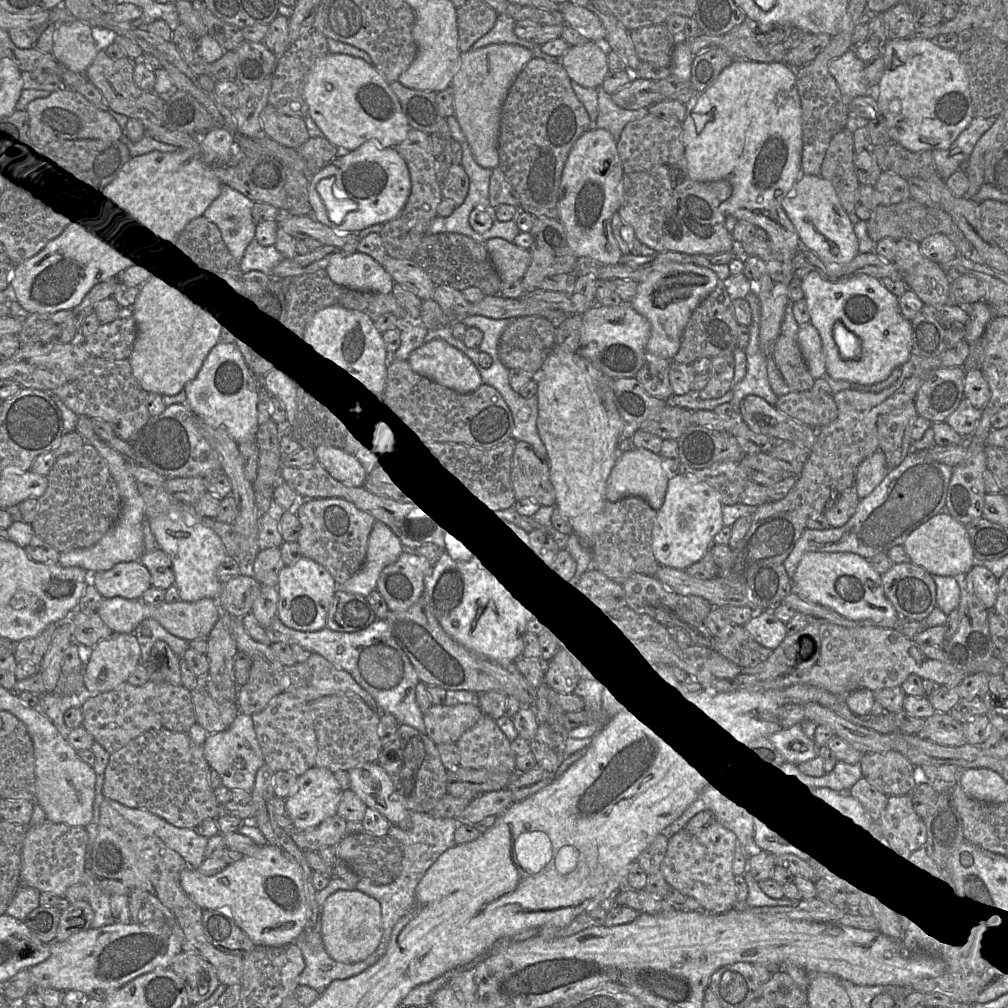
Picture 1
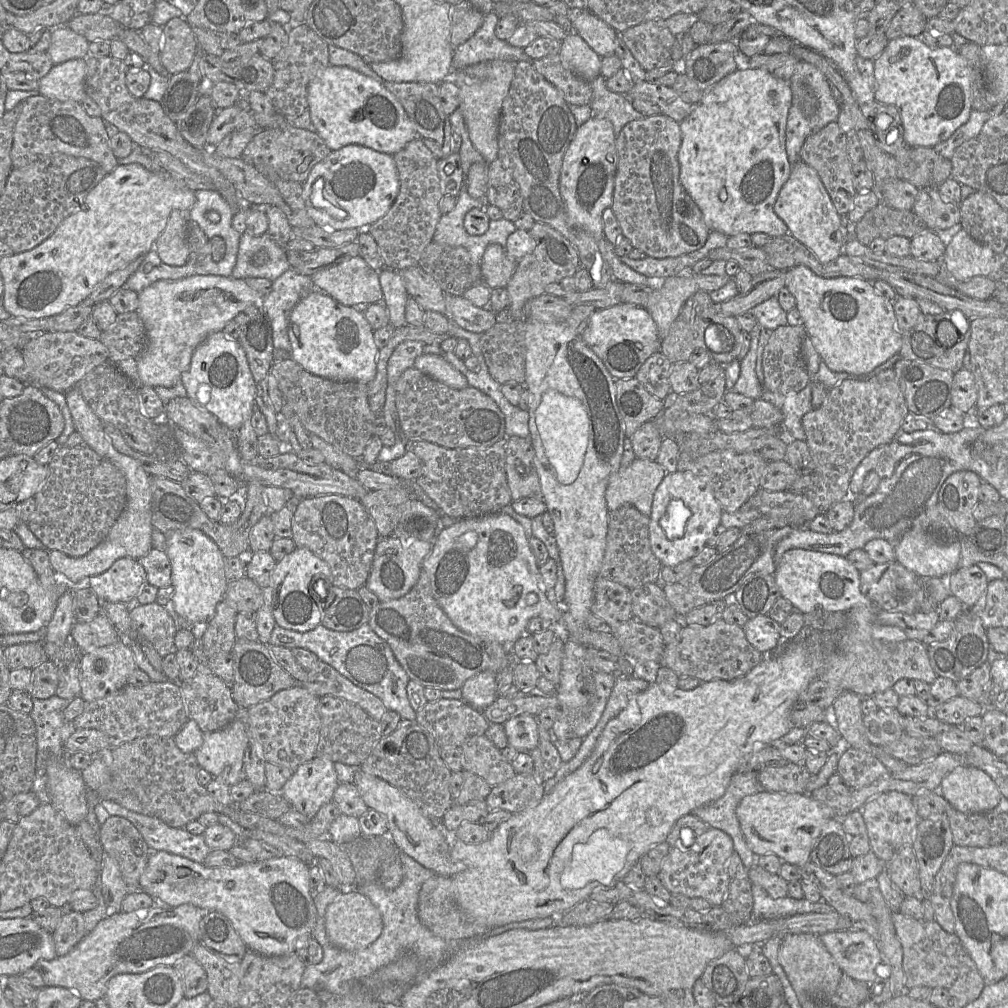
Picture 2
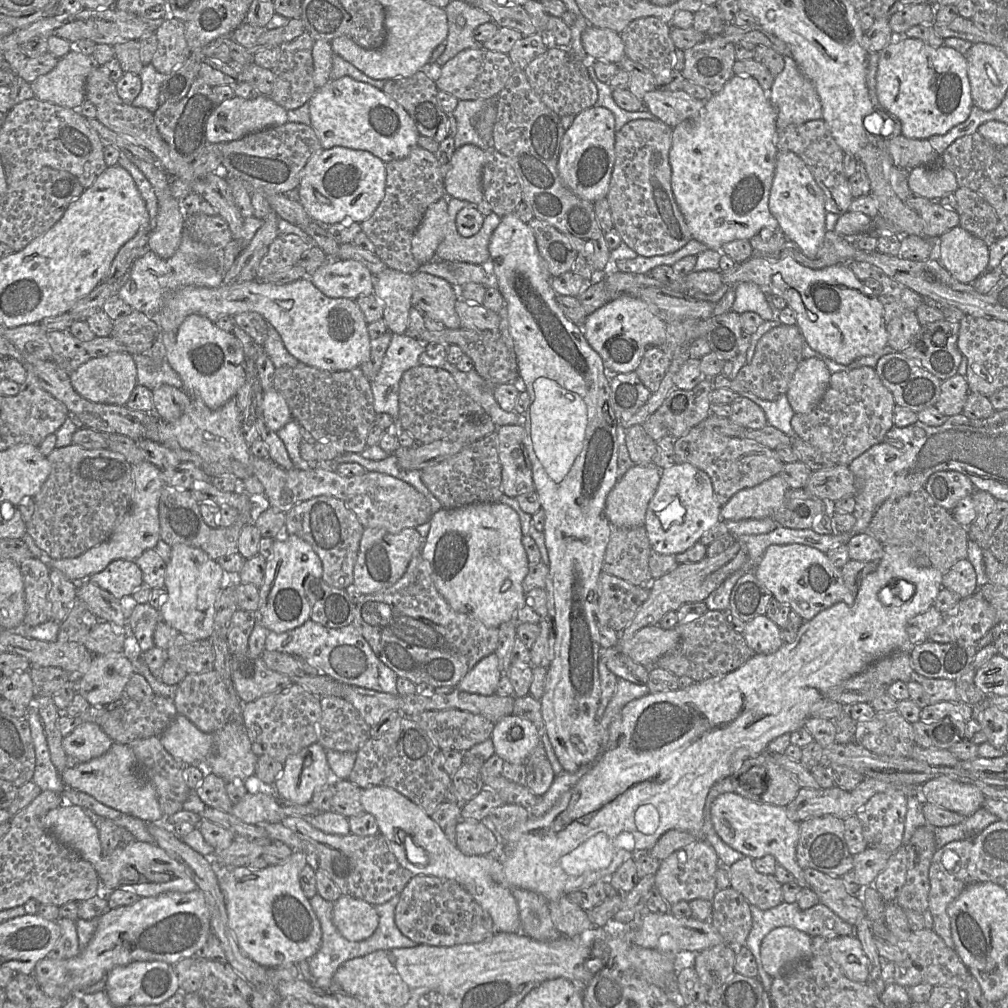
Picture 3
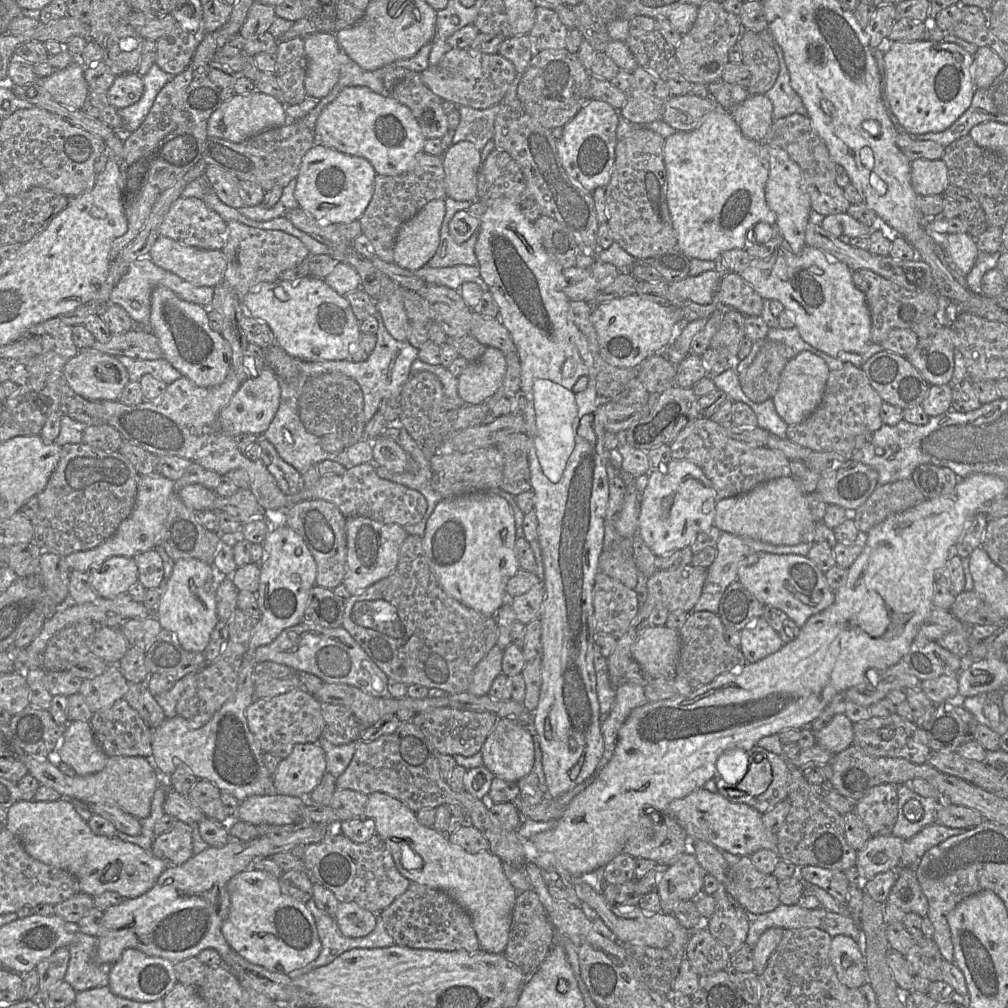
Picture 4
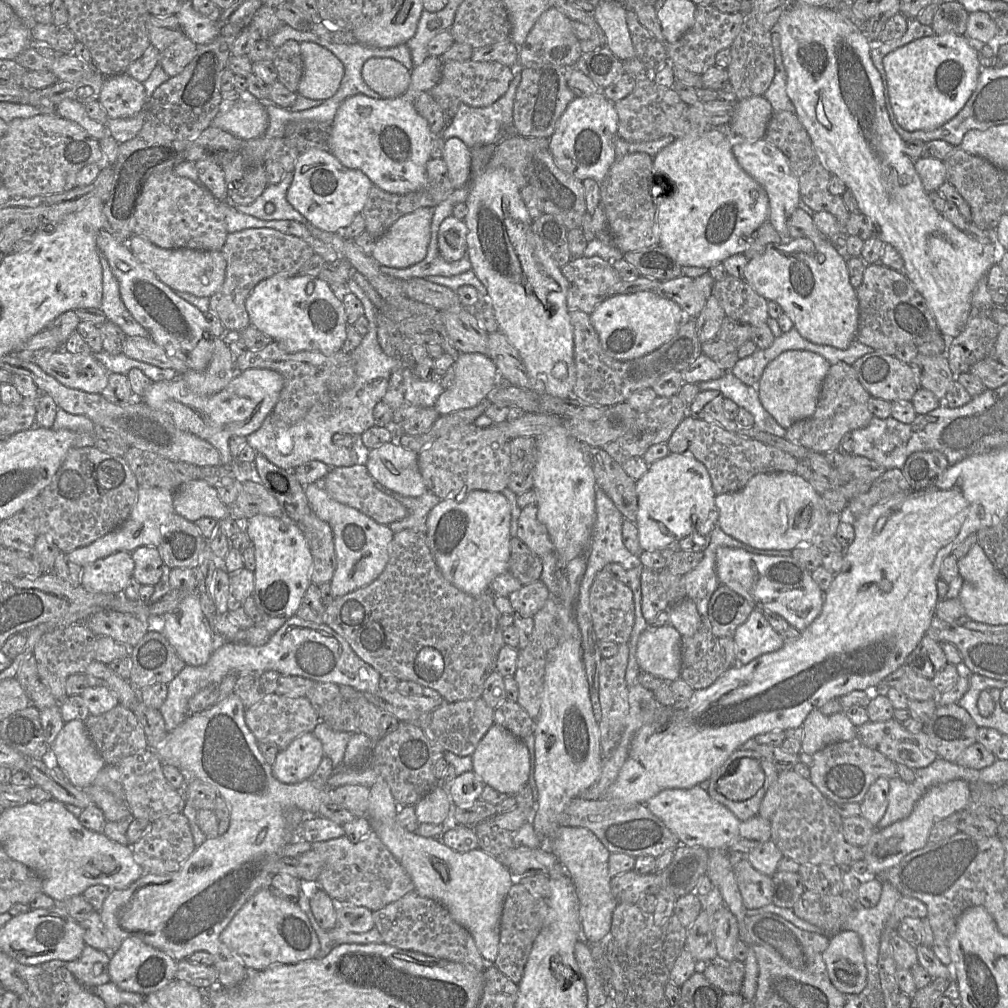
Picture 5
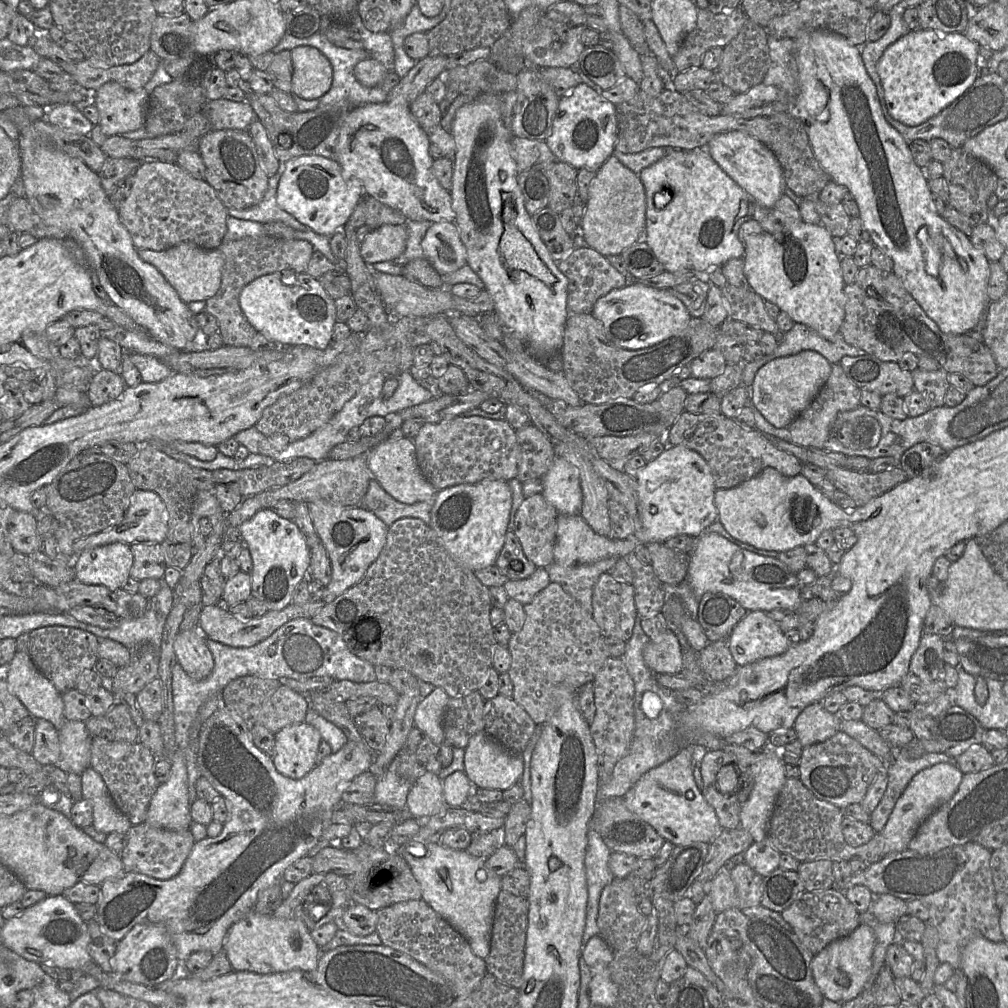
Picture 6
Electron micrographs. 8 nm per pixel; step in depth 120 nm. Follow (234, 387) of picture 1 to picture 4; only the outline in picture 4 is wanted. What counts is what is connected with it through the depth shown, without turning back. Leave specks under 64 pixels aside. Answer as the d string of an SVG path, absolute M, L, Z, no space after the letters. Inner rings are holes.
M157 286L151 294L150 325L146 331L158 339L163 358L183 376L199 387L216 387L225 381L231 367L231 347L210 327L206 308L181 299L167 287Z

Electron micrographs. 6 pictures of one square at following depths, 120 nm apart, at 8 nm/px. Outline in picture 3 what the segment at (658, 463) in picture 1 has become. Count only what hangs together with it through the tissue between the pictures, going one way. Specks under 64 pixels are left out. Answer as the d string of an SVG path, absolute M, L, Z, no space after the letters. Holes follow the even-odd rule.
M653 463L633 465L618 479L605 502L605 513L612 526L643 526L648 505L661 479L661 470Z

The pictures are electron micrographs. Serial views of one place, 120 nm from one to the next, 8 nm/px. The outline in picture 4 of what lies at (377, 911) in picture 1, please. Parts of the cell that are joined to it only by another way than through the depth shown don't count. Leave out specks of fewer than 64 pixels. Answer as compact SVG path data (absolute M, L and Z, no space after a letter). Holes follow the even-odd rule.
M340 902L334 916L340 931L346 937L364 937L376 926L375 913L355 902Z

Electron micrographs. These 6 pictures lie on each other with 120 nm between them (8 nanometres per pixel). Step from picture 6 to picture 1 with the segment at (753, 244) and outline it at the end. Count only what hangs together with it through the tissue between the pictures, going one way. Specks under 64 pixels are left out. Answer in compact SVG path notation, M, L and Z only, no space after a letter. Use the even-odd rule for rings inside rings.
M676 263L668 264L638 282L637 292L630 304L651 324L646 351L672 360L679 350L683 332L692 312L712 293L719 281L717 274L706 267ZM816 271L809 272L802 280L801 287L810 313L810 323L818 330L826 361L826 370L835 380L844 380L872 385L887 379L891 372L906 363L911 356L911 321L902 316L898 297L889 292L879 279L868 275L839 280L828 280ZM841 322L861 341L861 354L857 359L846 360L840 355L833 337L834 325Z

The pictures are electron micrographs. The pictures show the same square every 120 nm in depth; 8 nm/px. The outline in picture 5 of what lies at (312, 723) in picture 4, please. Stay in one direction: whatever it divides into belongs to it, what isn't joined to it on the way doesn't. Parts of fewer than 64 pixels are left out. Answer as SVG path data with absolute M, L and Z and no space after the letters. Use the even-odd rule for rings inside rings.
M274 692L246 709L245 722L258 743L273 743L281 751L300 735L312 733L320 719L307 697L291 697Z

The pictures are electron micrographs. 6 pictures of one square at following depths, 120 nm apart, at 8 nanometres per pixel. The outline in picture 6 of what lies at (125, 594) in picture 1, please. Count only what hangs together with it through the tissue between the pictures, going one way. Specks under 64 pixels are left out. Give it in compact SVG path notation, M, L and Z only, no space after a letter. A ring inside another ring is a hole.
M116 542L82 551L73 559L75 580L102 585L109 590L122 587L130 577L133 555L130 546Z

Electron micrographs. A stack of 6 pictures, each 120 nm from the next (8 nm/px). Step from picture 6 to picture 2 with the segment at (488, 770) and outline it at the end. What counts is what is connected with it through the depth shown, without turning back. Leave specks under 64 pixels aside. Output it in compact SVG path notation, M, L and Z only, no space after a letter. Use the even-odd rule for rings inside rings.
M521 714L509 719L503 726L508 745L518 752L530 752L540 743L539 723L534 715Z

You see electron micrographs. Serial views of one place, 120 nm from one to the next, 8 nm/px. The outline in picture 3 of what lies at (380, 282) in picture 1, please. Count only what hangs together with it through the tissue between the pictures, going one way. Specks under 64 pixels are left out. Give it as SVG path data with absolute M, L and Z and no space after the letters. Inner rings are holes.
M329 259L309 279L330 298L356 300L374 292L374 275L356 260Z

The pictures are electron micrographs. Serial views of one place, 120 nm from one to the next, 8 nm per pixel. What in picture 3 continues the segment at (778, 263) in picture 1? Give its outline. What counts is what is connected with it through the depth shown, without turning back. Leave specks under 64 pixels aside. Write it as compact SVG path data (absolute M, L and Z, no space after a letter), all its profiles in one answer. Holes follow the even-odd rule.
M733 75L719 91L711 94L705 101L704 107L697 117L685 120L673 128L672 144L669 152L672 192L683 214L692 239L703 243L708 249L719 250L725 243L734 240L749 240L762 229L768 229L771 232L779 229L778 221L772 216L768 206L776 156L779 151L776 147L776 120L777 111L769 100L768 92L762 89L758 81L751 76Z

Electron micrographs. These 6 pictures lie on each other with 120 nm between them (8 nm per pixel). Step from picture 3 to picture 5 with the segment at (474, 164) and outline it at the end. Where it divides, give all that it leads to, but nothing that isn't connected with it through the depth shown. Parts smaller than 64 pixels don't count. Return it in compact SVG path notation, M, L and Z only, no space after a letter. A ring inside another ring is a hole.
M457 137L446 139L442 159L447 164L449 178L455 189L469 185L472 178L472 152L462 140Z

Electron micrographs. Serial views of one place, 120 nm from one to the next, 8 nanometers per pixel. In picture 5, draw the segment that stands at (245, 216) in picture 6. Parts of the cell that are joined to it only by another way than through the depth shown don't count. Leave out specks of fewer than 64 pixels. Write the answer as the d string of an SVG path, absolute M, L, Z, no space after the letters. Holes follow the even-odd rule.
M285 173L280 183L268 185L263 193L249 205L235 205L235 208L264 221L293 220L308 226L308 221L288 201L287 191L293 181L293 173Z

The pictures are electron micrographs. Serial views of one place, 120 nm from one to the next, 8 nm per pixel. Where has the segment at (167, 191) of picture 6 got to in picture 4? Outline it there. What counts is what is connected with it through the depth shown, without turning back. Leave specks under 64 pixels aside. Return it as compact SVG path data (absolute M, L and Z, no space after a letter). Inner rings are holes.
M180 197L160 226L161 236L205 250L222 250L228 239L227 222L194 197Z

